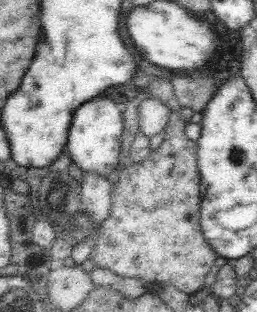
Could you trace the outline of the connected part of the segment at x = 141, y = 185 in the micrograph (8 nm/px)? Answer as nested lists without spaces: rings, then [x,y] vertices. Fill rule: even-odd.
[[[171,111],[169,124],[164,129],[163,144],[152,151],[145,161],[135,162],[120,173],[119,180],[112,185],[112,205],[109,218],[101,225],[90,257],[99,268],[108,268],[122,277],[137,277],[145,281],[147,291],[155,292],[160,286],[170,284],[188,295],[204,288],[205,278],[218,254],[204,240],[200,228],[200,174],[197,164],[197,141],[186,136],[186,112]]]

